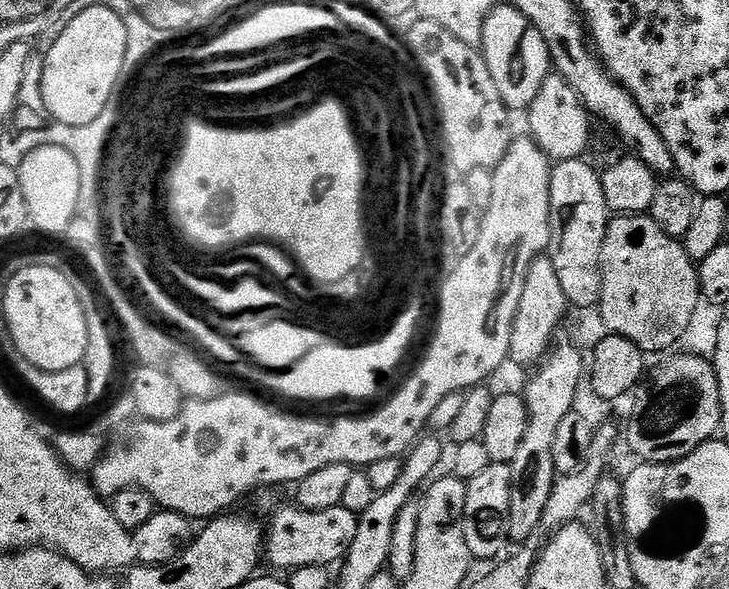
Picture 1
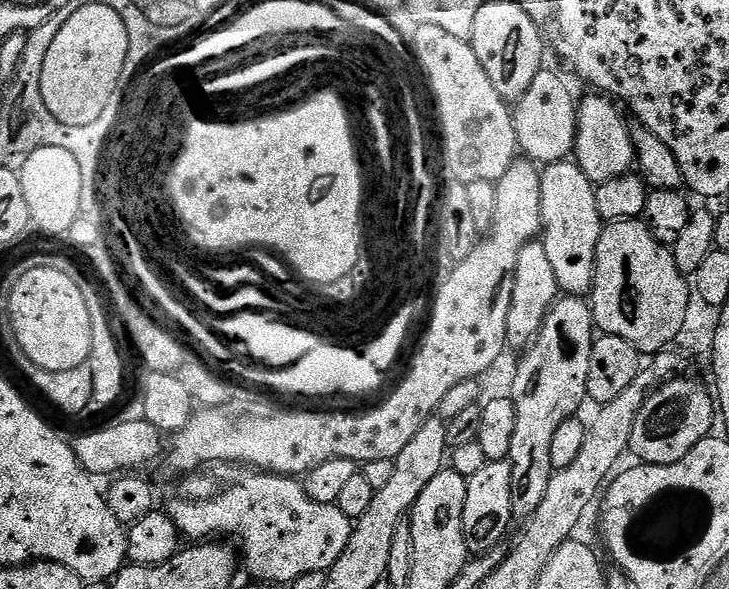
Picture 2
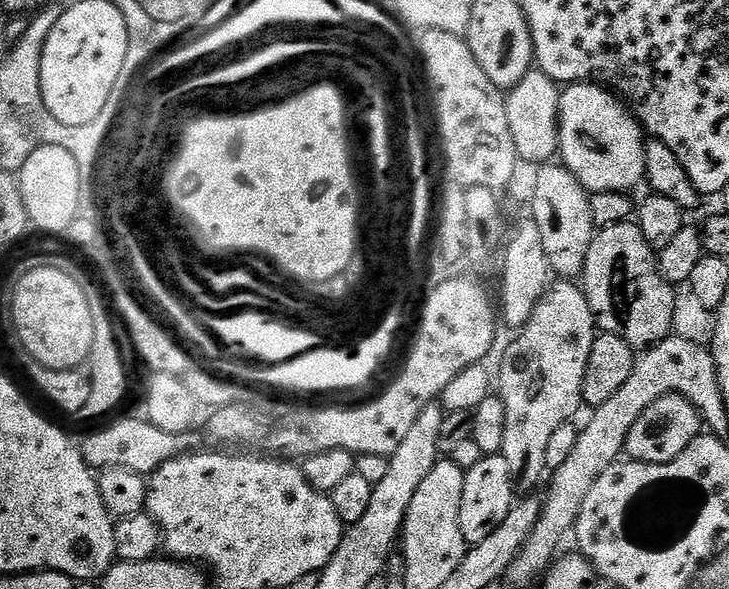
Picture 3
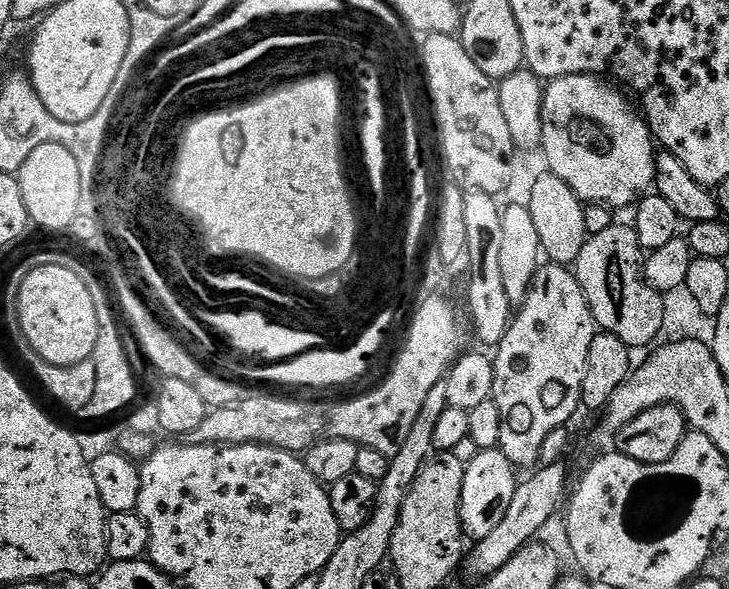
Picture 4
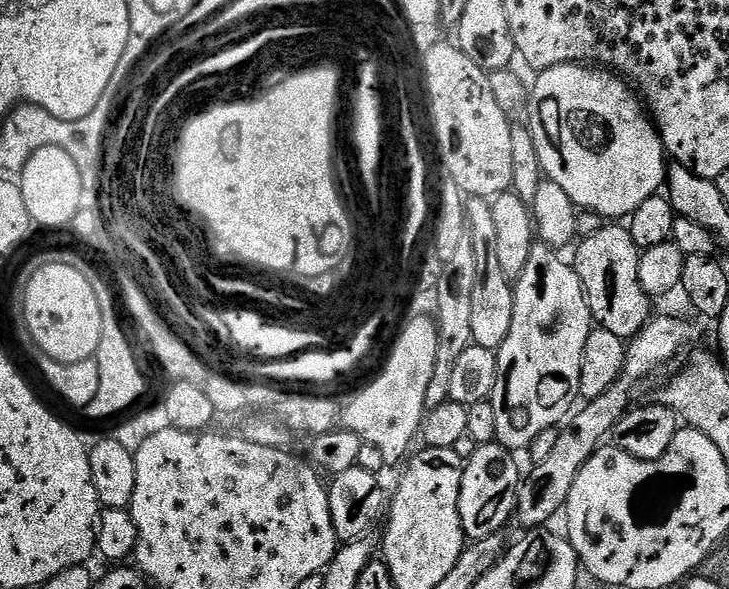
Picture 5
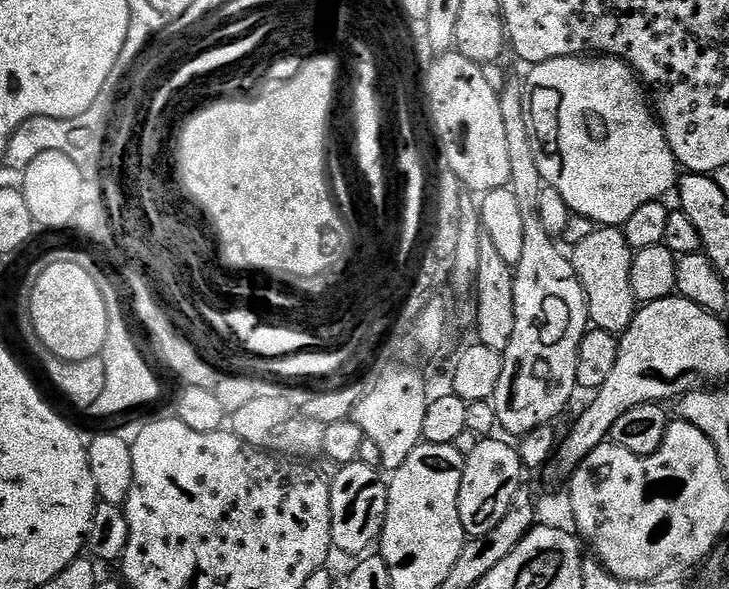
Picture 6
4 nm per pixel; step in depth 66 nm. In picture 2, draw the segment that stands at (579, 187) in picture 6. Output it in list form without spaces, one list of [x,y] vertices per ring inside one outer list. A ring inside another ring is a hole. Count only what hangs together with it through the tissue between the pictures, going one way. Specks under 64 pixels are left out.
[[[592,95],[596,96],[581,99],[576,109],[574,160],[592,179],[593,184],[598,185],[615,176],[631,173],[636,164],[636,151],[632,141],[632,128],[624,121],[625,113],[607,95]]]

